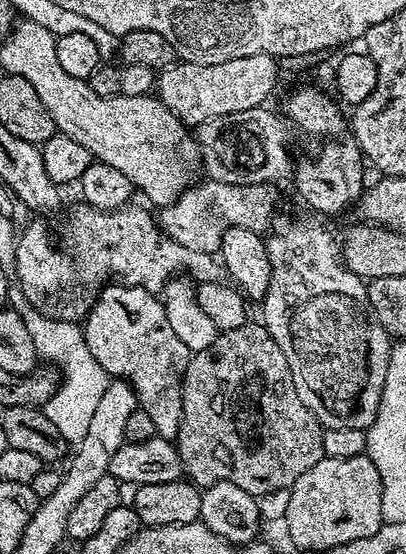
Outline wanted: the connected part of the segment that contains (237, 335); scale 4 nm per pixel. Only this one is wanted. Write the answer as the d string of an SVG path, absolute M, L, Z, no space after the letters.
M241 326L221 331L212 345L191 355L182 374L182 422L174 443L181 458L183 473L202 490L218 482L232 483L234 478L238 478L238 466L234 466L234 462L238 462L238 454L242 454L246 438L250 438L250 422L254 422L254 398L262 394L262 386L274 386L274 382L282 382L282 378L294 370L285 347L281 347L264 327L250 329Z

